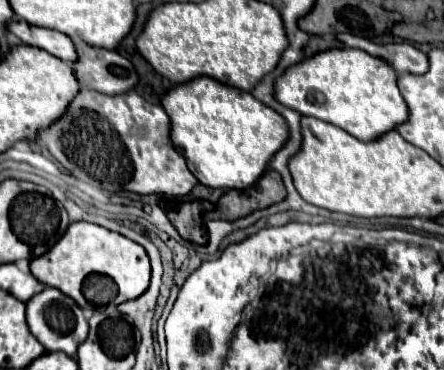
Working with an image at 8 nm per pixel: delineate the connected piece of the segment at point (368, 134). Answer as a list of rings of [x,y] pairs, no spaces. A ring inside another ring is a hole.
[[[335,48],[315,54],[285,70],[275,82],[281,104],[343,128],[357,140],[377,140],[409,118],[409,108],[397,86],[395,68],[377,56],[355,48]]]

